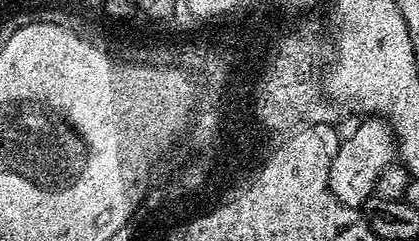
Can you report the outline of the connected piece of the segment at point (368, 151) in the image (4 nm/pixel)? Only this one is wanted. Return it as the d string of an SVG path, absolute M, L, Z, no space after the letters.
M363 119L351 134L344 136L339 142L337 155L333 155L333 167L327 172L329 191L345 207L359 209L366 206L375 192L378 177L397 157L397 142L391 126L382 119Z

